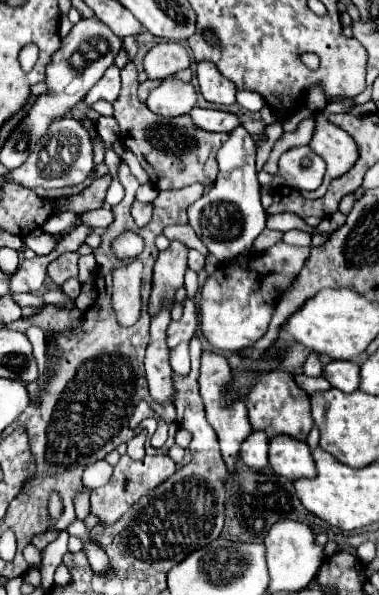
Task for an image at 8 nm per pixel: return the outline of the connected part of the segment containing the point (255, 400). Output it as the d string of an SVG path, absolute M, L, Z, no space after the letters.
M273 370L269 374L263 374L257 384L251 388L249 398L247 398L247 410L249 410L249 422L253 430L263 430L267 432L269 438L277 434L287 434L297 440L305 440L309 430L313 428L313 418L309 410L309 394L301 390L293 374L287 374L285 370Z

